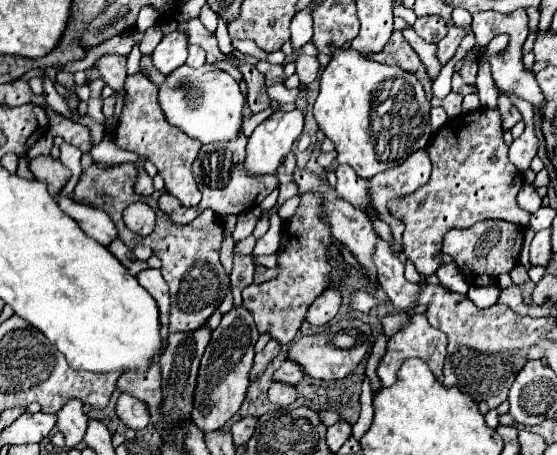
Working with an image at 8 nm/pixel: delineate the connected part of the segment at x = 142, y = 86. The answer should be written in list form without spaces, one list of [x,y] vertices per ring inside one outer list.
[[[143,74],[127,76],[125,92],[127,92],[127,104],[123,106],[119,124],[115,128],[115,144],[123,146],[123,150],[135,152],[137,156],[151,160],[165,180],[165,190],[173,194],[181,202],[181,206],[185,208],[197,206],[201,202],[201,192],[197,190],[195,178],[191,174],[191,164],[199,154],[201,148],[199,140],[191,140],[187,134],[167,124],[157,102],[157,86],[147,76]]]

